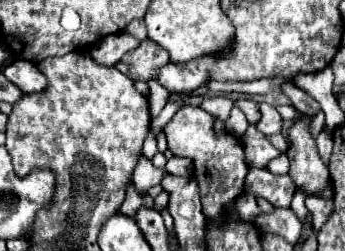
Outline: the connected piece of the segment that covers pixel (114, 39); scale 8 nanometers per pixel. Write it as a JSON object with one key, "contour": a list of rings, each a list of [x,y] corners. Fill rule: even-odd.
{"contour":[[[114,33],[110,37],[104,37],[94,49],[90,51],[94,55],[94,61],[100,61],[102,65],[116,65],[130,49],[136,49],[140,41],[132,37],[130,33]]]}

